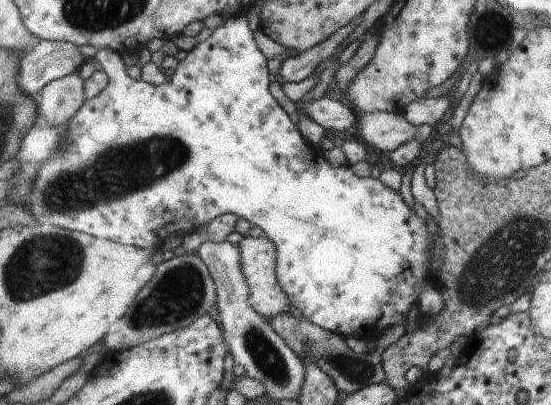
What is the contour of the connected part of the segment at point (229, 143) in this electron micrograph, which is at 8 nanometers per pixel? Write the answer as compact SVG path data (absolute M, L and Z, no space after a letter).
M231 17L213 30L203 42L199 42L187 57L180 61L171 80L164 85L148 85L145 81L136 81L129 77L123 56L110 50L101 50L95 56L100 69L109 77L110 82L99 98L87 101L79 114L69 122L70 139L62 155L48 162L40 172L40 177L32 184L30 201L27 203L33 209L34 215L40 224L52 224L84 232L125 246L137 248L161 248L176 244L181 236L190 234L202 226L211 224L218 216L232 214L244 217L252 225L263 231L268 241L273 242L277 251L275 272L278 285L285 291L290 304L298 309L310 323L337 333L345 339L350 337L365 338L367 341L378 339L386 329L407 321L407 314L412 308L419 310L419 296L425 284L434 284L432 272L424 273L427 265L427 225L423 217L407 201L402 199L399 192L395 192L383 185L383 181L374 178L359 178L352 167L345 165L335 169L331 161L327 161L327 153L319 146L312 145L301 136L299 125L295 125L295 117L283 109L283 101L275 97L275 82L278 76L271 73L272 56L267 56L259 50L255 33L249 29L248 20L244 17Z

